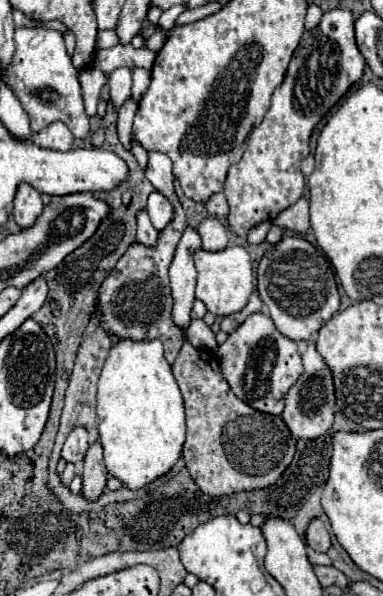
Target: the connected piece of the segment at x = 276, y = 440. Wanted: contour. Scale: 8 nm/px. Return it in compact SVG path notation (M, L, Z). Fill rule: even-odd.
M189 342L183 344L173 364L173 374L181 388L187 414L183 460L195 484L213 498L243 490L263 490L275 484L297 450L283 418L257 412L239 400L223 378L217 356L197 350Z

